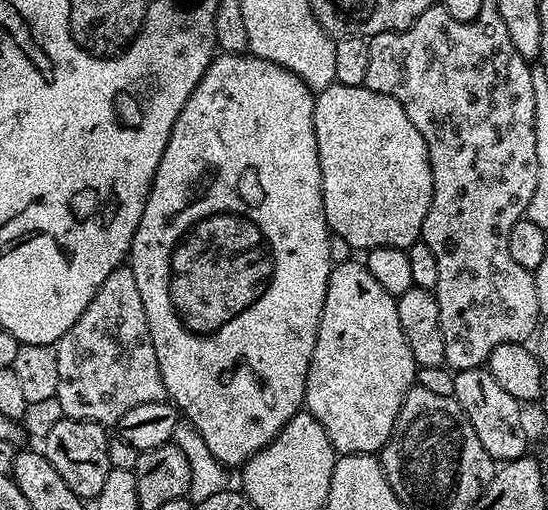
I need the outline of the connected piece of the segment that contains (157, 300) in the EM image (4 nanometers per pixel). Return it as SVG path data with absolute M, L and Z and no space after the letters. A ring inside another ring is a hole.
M250 53L216 54L207 67L205 77L201 77L189 101L185 101L185 109L181 109L173 125L173 133L169 133L165 153L151 182L147 204L131 242L129 265L133 269L133 277L137 277L141 302L145 304L145 317L149 321L149 333L157 353L167 399L179 408L182 418L201 433L213 457L227 469L239 469L248 463L262 447L277 437L279 430L305 403L303 394L307 388L307 374L333 266L329 257L331 235L325 221L321 165L315 136L315 97L316 92L301 81L301 77L273 61L258 59Z

